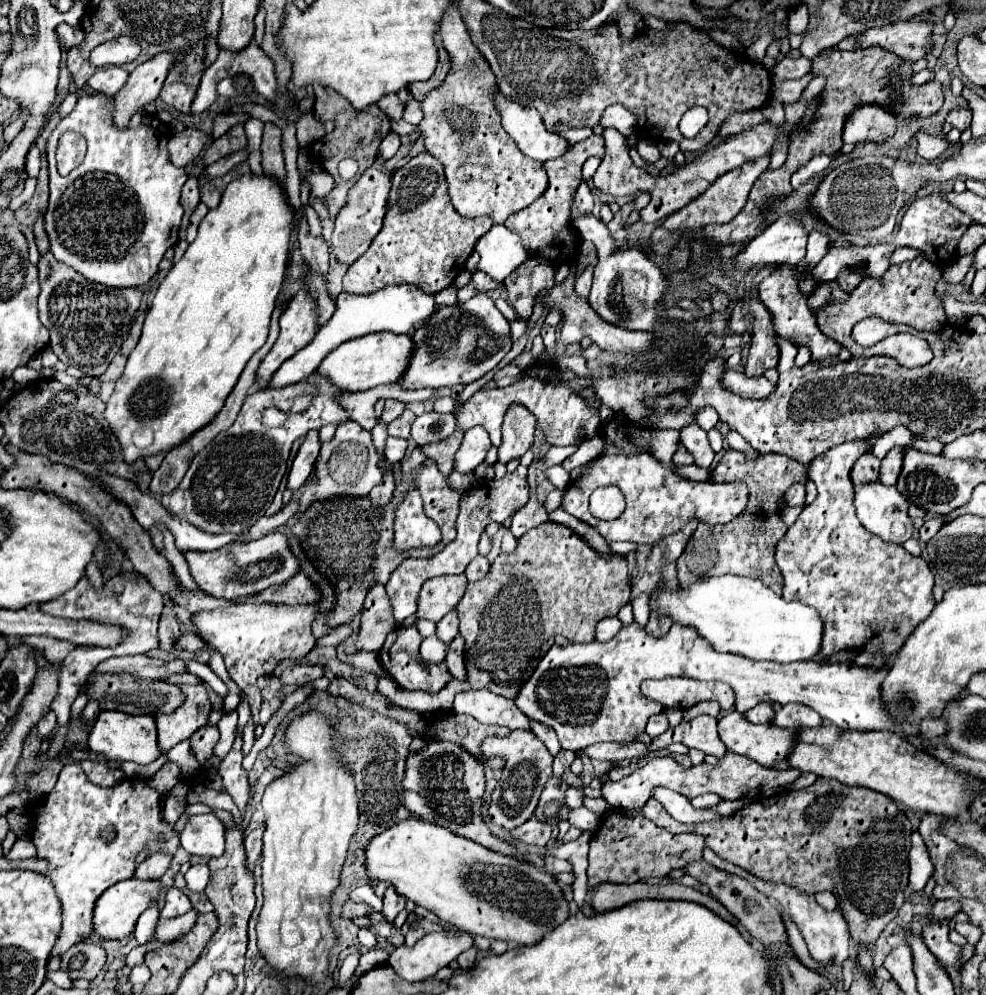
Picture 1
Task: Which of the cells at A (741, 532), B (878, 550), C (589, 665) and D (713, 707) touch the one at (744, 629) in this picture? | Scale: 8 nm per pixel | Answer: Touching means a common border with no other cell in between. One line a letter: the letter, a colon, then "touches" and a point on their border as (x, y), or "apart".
A: touches (733, 574)
B: touches (816, 612)
C: touches (734, 653)
D: apart

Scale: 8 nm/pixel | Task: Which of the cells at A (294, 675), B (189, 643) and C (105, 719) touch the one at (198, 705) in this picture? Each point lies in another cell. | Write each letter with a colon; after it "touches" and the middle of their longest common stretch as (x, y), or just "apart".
A: apart
B: apart
C: touches (157, 735)

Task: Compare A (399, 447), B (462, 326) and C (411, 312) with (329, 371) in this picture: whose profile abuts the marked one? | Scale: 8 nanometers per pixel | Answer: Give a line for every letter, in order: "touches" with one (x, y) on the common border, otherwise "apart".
A: apart
B: touches (409, 360)
C: touches (359, 336)

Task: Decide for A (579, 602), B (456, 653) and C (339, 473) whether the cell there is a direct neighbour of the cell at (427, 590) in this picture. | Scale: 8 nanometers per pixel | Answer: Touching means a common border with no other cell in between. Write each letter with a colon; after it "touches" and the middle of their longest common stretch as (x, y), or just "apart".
A: touches (461, 596)
B: apart
C: apart

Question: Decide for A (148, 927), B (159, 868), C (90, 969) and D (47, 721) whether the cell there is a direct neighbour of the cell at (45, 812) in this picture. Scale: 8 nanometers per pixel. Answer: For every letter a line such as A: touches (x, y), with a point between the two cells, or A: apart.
A: apart
B: touches (160, 852)
C: touches (71, 946)
D: apart

